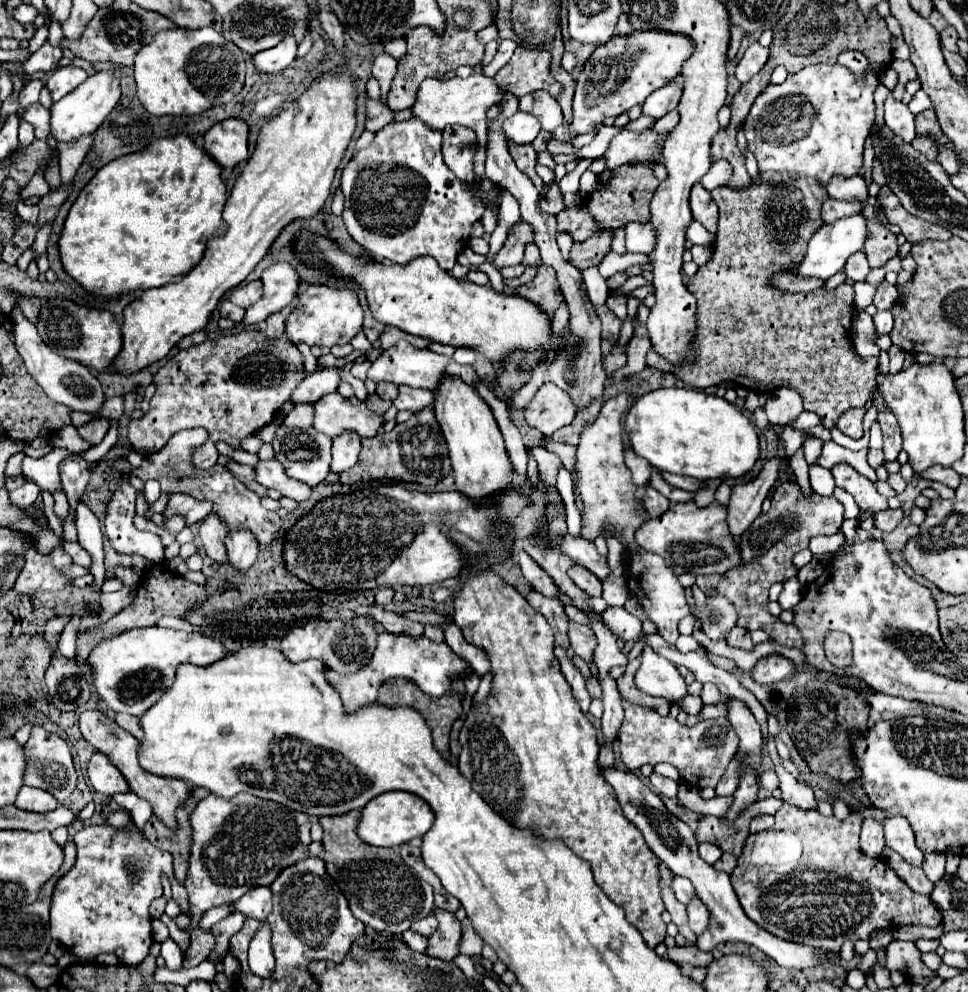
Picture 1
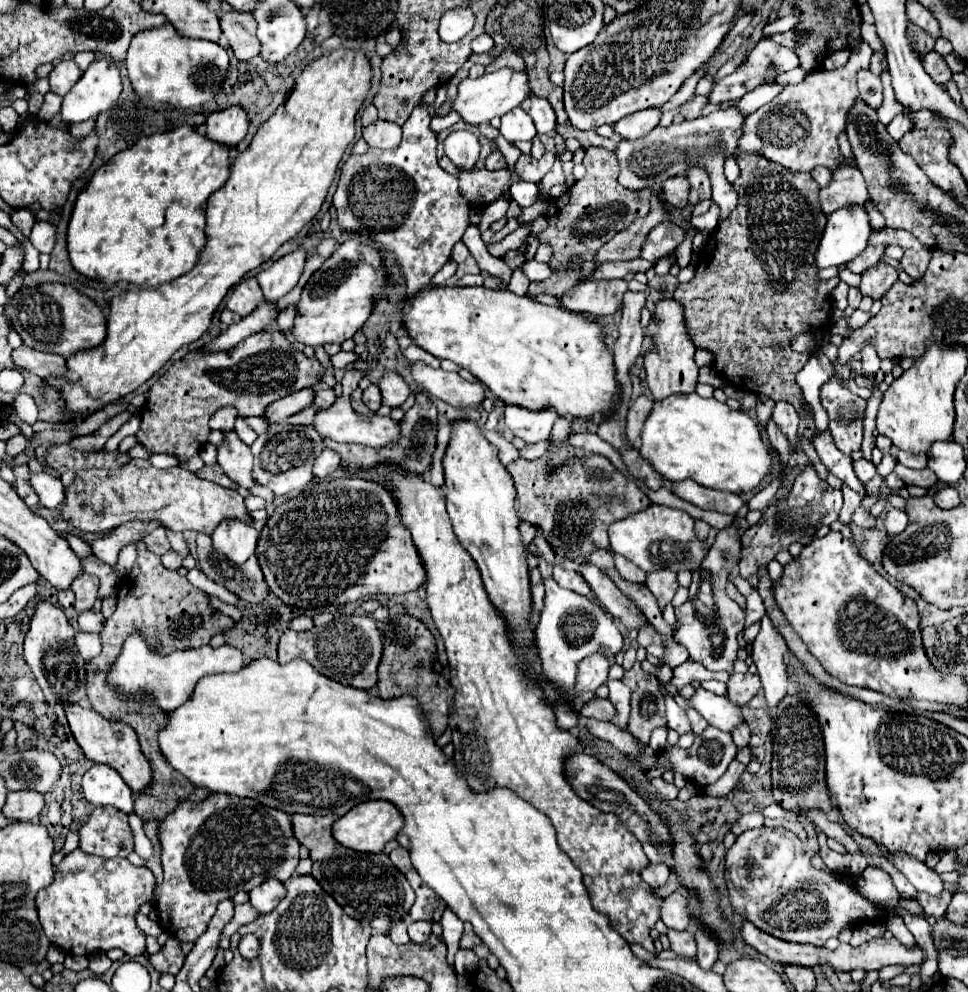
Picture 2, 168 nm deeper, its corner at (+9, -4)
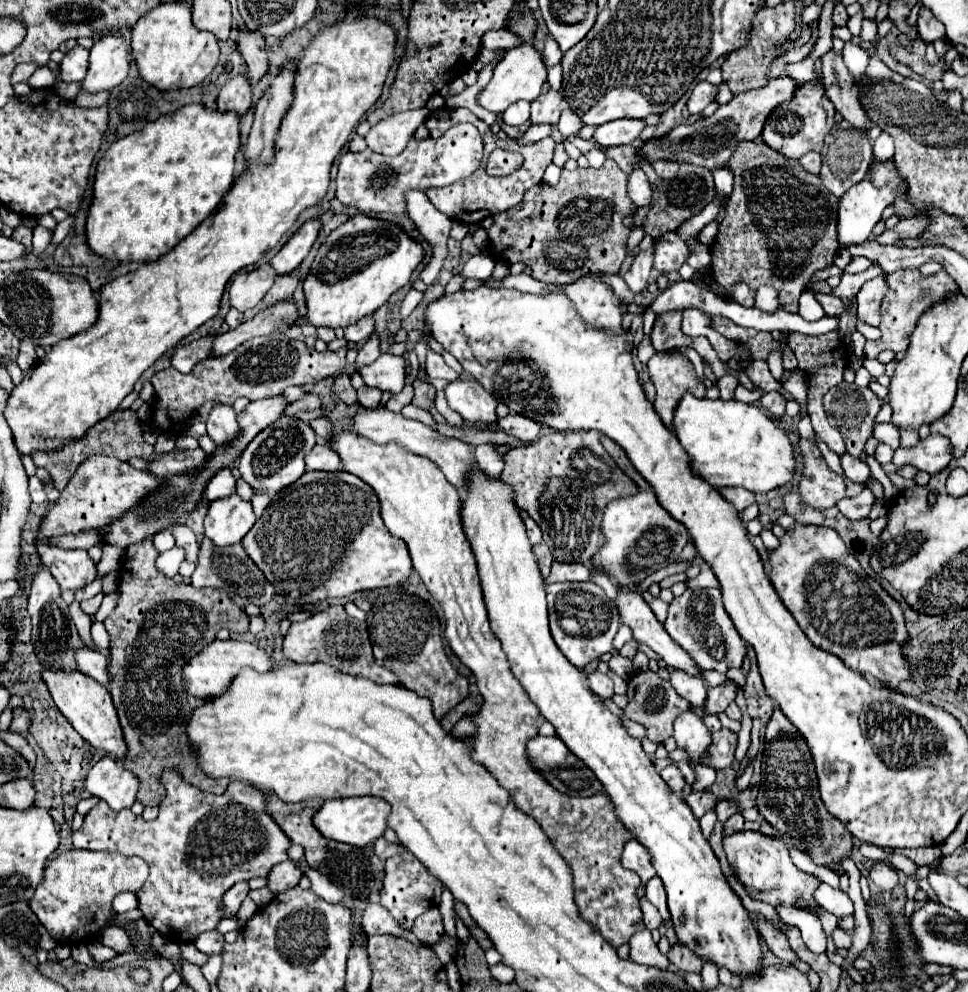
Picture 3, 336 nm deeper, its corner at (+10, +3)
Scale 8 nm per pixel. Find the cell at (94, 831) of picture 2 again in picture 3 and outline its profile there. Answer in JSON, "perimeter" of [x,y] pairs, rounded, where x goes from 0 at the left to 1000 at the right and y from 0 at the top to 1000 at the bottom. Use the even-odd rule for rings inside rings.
{"perimeter":[[[169,777],[171,803],[165,809],[165,820],[157,828],[149,828],[138,822],[134,816],[116,818],[112,809],[99,809],[93,820],[87,824],[87,830],[81,838],[74,840],[76,854],[93,856],[93,858],[116,858],[124,862],[143,862],[155,872],[153,888],[140,900],[143,916],[149,920],[149,926],[171,947],[180,951],[200,949],[207,941],[223,936],[227,930],[225,912],[229,902],[248,888],[258,888],[262,884],[275,884],[281,872],[287,872],[298,864],[298,856],[302,848],[295,840],[285,832],[281,822],[275,816],[275,801],[248,787],[240,787],[229,801],[211,799],[186,785],[182,777]]]}

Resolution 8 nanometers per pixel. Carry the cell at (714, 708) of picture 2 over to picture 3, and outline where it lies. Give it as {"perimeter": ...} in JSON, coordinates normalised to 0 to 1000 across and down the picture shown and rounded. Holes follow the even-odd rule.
{"perimeter":[[[698,676],[692,680],[692,689],[698,695],[698,699],[702,699],[702,703],[707,703],[719,713],[727,713],[729,703],[731,703],[731,693],[727,691],[725,684],[715,682],[707,676]]]}

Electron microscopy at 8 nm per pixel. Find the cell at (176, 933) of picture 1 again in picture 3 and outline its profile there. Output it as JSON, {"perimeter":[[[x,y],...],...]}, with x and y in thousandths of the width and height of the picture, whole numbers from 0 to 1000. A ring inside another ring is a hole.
{"perimeter":[[[221,936],[207,942],[199,951],[208,960],[218,964],[229,961],[232,948],[231,944]]]}

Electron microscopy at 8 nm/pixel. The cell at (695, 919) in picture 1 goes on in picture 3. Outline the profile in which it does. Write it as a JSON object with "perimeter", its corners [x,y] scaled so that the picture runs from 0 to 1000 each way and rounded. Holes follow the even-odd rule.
{"perimeter":[[[674,884],[667,890],[667,904],[682,918],[684,926],[692,928],[692,920],[690,920],[690,912],[688,912],[688,900],[686,900],[686,890],[684,890],[682,884]]]}

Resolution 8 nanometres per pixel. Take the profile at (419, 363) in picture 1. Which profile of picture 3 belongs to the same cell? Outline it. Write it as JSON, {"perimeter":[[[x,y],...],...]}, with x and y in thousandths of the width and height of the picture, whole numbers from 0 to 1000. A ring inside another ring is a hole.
{"perimeter":[[[469,382],[459,392],[463,410],[477,418],[483,426],[512,424],[512,402],[492,382]]]}

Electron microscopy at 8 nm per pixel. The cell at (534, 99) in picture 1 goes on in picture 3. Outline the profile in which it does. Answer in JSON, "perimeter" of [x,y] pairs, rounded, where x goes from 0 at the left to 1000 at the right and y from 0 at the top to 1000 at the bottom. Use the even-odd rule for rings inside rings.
{"perimeter":[[[572,90],[558,94],[548,106],[550,106],[550,124],[568,124],[574,126],[579,120],[579,102],[581,96],[574,94]]]}

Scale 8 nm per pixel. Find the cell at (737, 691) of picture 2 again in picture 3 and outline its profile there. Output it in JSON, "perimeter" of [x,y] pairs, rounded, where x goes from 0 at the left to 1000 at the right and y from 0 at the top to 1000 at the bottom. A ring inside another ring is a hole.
{"perimeter":[[[750,686],[742,693],[733,693],[731,697],[731,711],[727,711],[727,715],[733,719],[733,721],[740,721],[744,717],[748,717],[758,705],[760,705],[760,699],[762,699],[762,689],[760,686]]]}

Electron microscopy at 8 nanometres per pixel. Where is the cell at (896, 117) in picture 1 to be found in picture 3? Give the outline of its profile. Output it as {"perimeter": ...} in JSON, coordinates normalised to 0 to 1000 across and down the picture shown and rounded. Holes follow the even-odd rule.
{"perimeter":[[[874,41],[872,49],[870,49],[870,57],[872,57],[872,64],[878,72],[878,76],[890,84],[895,80],[895,70],[897,70],[897,61],[899,61],[899,55],[886,45],[886,43],[878,43]]]}

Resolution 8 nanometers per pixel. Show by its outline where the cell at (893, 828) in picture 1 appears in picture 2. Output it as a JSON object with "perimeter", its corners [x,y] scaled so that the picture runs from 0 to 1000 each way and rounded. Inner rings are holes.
{"perimeter":[[[920,861],[920,865],[925,867],[925,873],[937,883],[937,887],[949,897],[949,899],[956,899],[960,903],[970,903],[974,897],[976,897],[976,889],[972,887],[972,883],[958,875],[954,869],[947,869],[943,867],[941,863],[937,861]]]}

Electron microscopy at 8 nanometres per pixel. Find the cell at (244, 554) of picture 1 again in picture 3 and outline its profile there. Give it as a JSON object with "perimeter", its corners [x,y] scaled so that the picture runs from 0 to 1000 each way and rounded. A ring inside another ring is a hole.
{"perimeter":[[[242,497],[217,507],[215,519],[211,523],[211,535],[221,549],[233,551],[250,547],[262,527],[264,519],[260,515],[260,509]]]}

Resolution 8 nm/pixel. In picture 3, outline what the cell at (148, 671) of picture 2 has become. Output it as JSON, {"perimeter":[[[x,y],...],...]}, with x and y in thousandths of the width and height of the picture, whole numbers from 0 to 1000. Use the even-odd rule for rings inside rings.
{"perimeter":[[[221,644],[207,658],[202,658],[198,664],[194,664],[190,668],[190,672],[188,672],[188,691],[190,691],[190,697],[194,701],[209,703],[209,705],[223,703],[223,701],[231,699],[231,695],[236,695],[240,682],[244,682],[244,678],[250,672],[262,672],[264,676],[277,676],[277,674],[283,672],[283,668],[279,666],[279,662],[275,660],[273,654],[269,654],[269,652],[260,650],[260,648],[240,646],[240,644],[236,644],[236,646]]]}

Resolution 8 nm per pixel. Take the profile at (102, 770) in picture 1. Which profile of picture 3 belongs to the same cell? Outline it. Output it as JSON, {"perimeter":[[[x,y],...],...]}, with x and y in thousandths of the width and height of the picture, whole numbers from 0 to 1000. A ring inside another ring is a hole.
{"perimeter":[[[105,763],[91,779],[87,795],[93,801],[110,807],[118,818],[124,818],[136,814],[140,807],[143,787],[140,781],[130,777],[128,771],[122,771],[120,765]]]}

